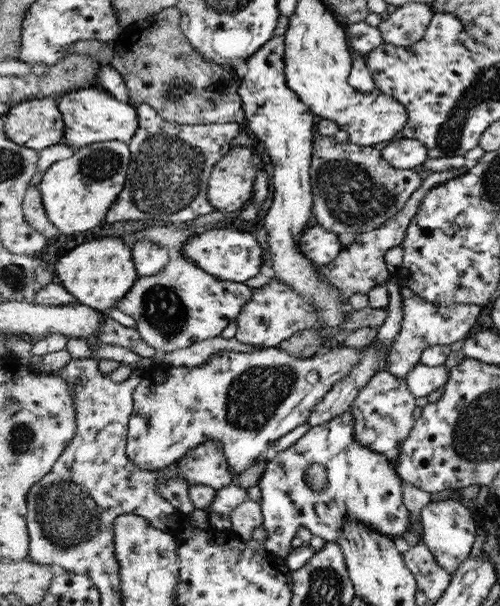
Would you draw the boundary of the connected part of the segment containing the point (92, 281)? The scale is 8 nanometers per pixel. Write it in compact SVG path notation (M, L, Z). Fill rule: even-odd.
M104 237L70 250L56 261L56 272L61 283L78 297L80 304L106 311L118 306L134 290L141 274L138 270L132 245L124 237Z

